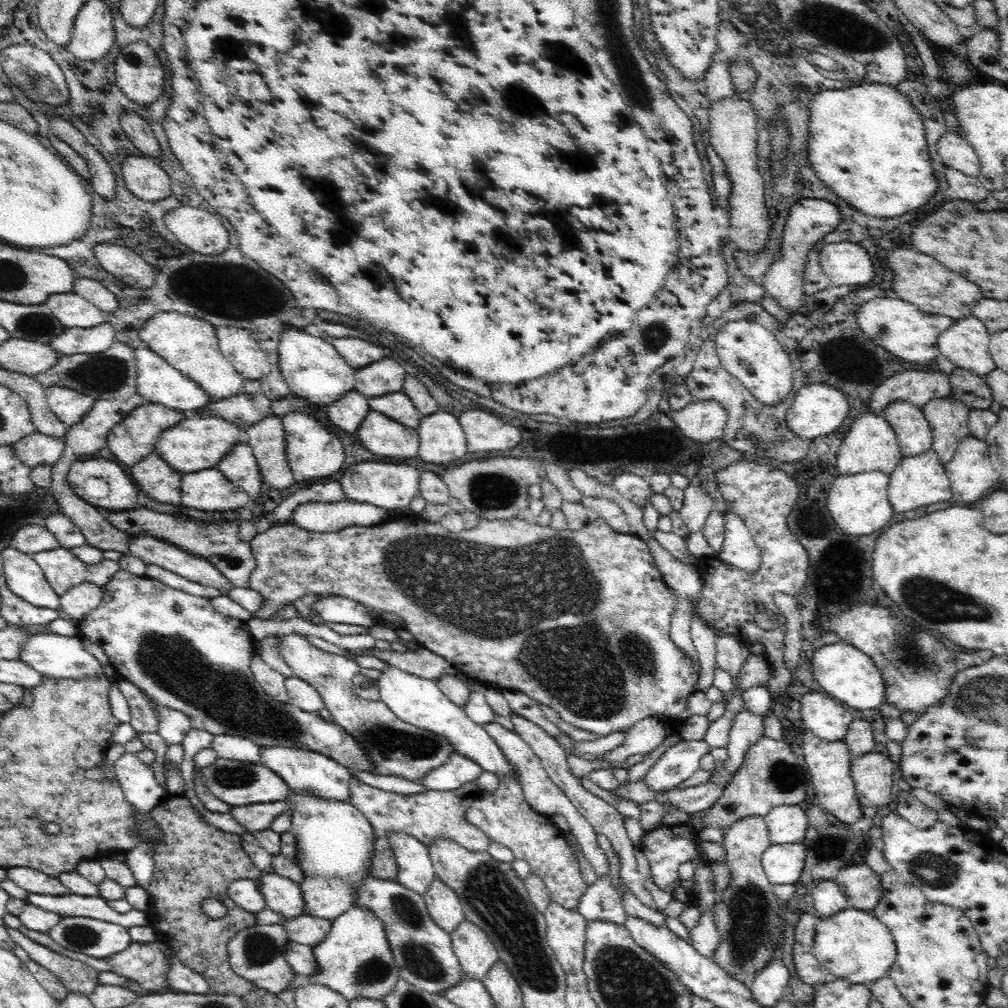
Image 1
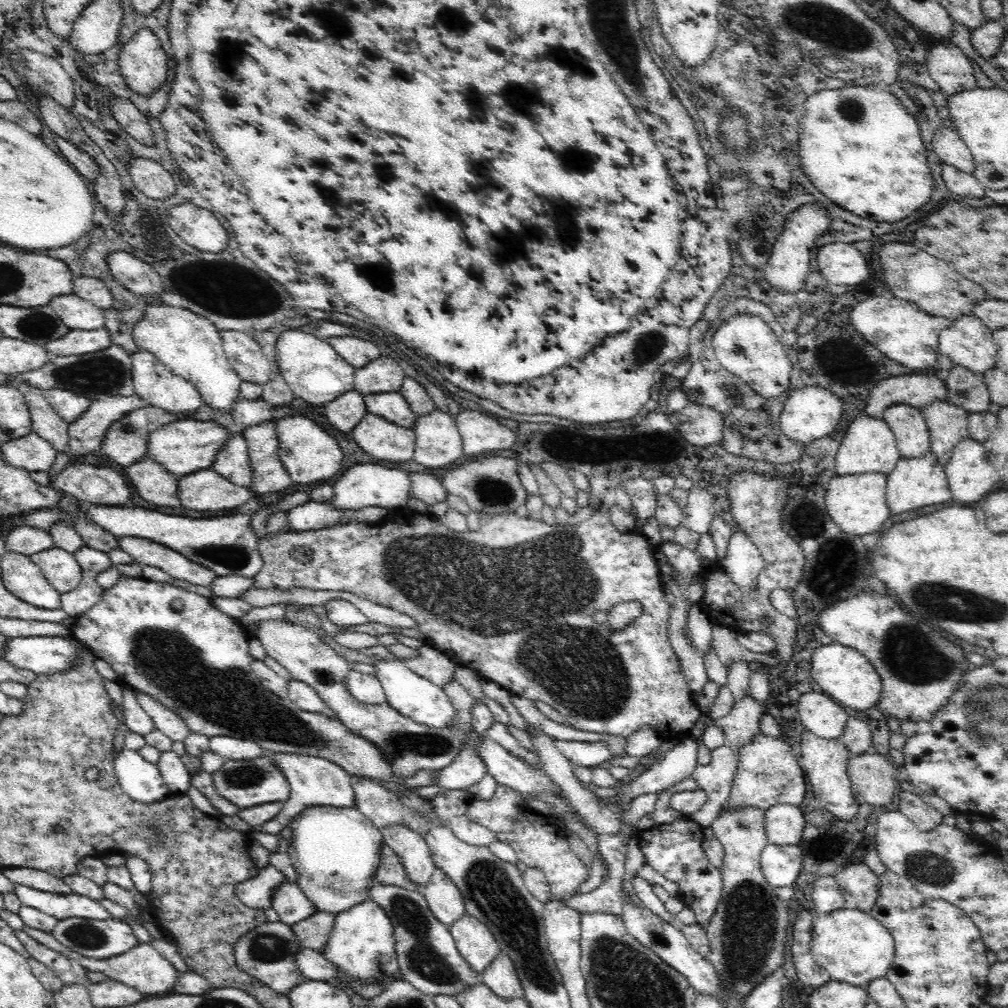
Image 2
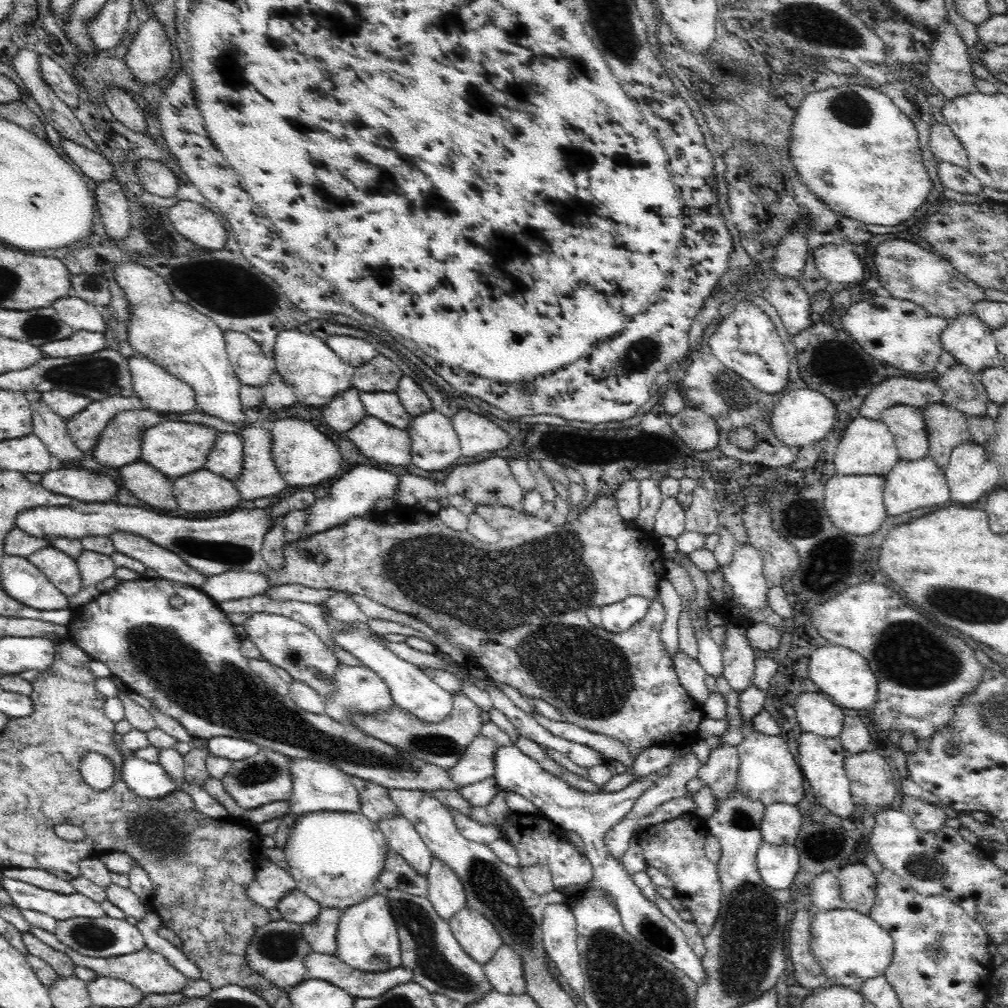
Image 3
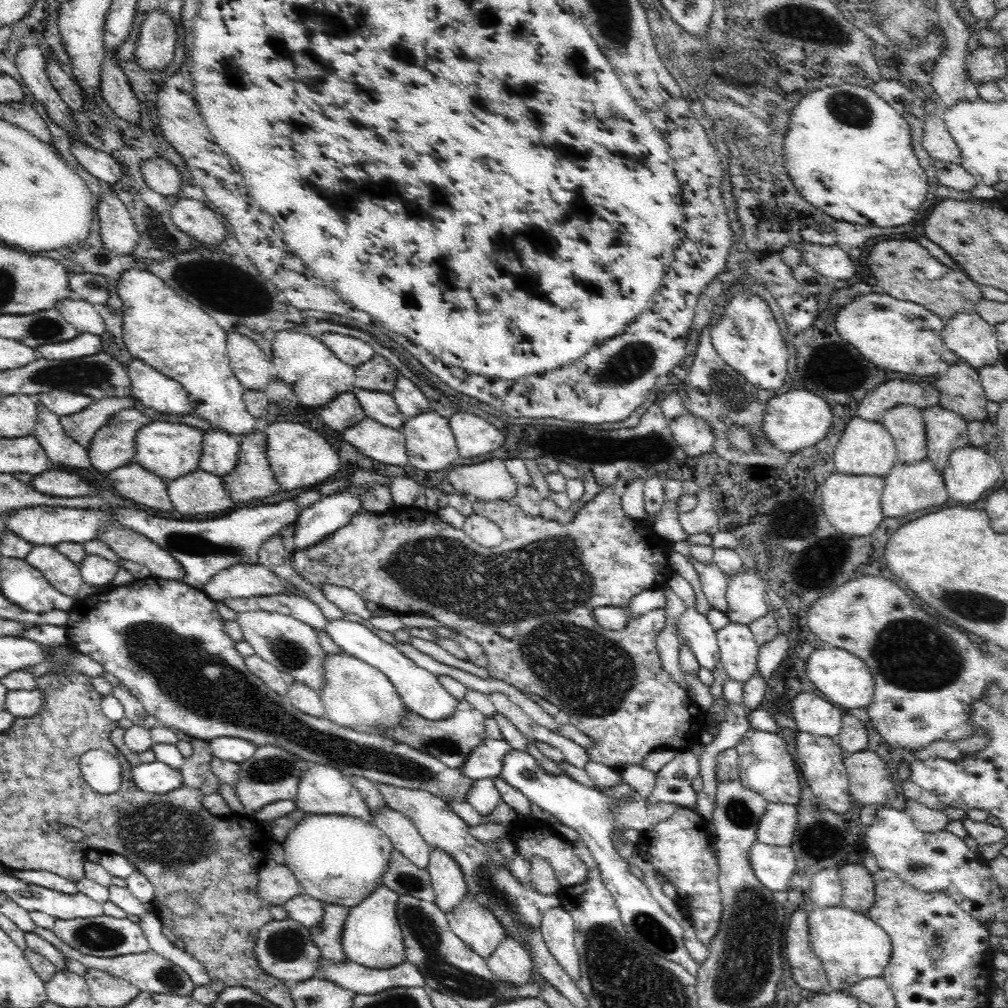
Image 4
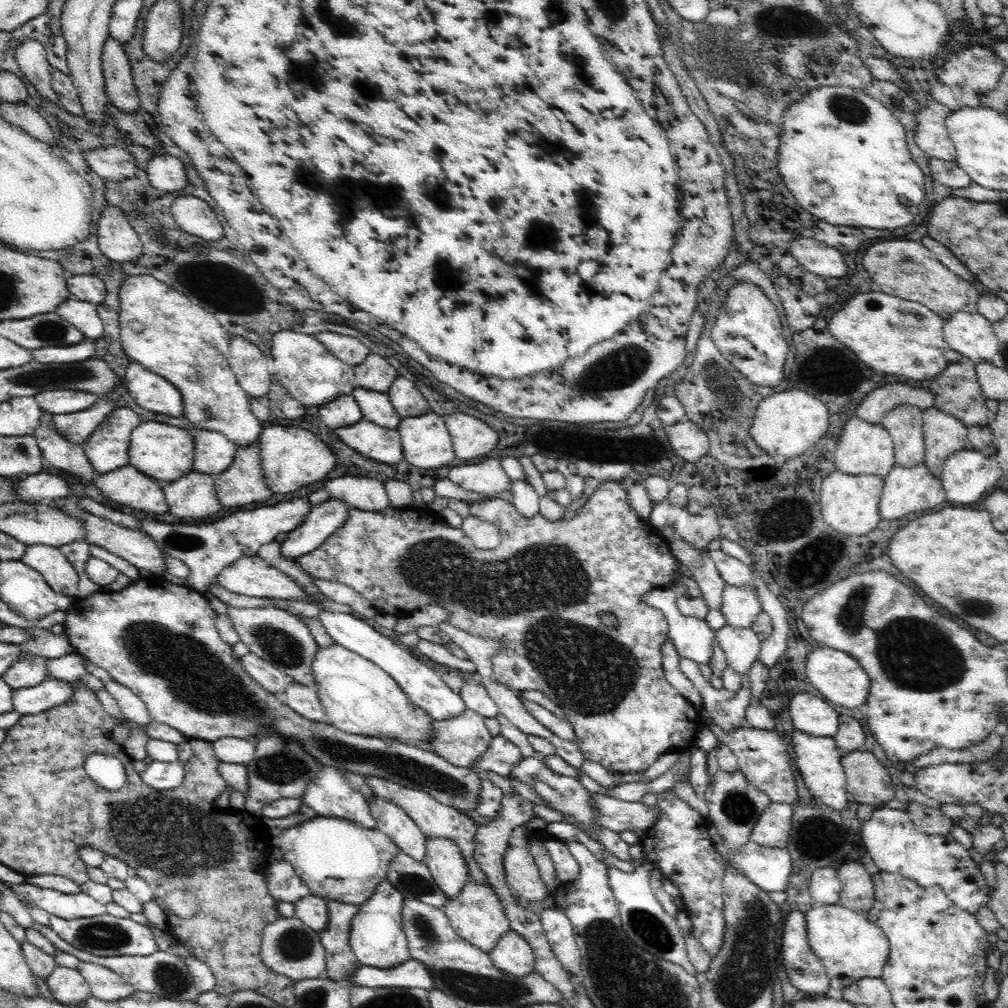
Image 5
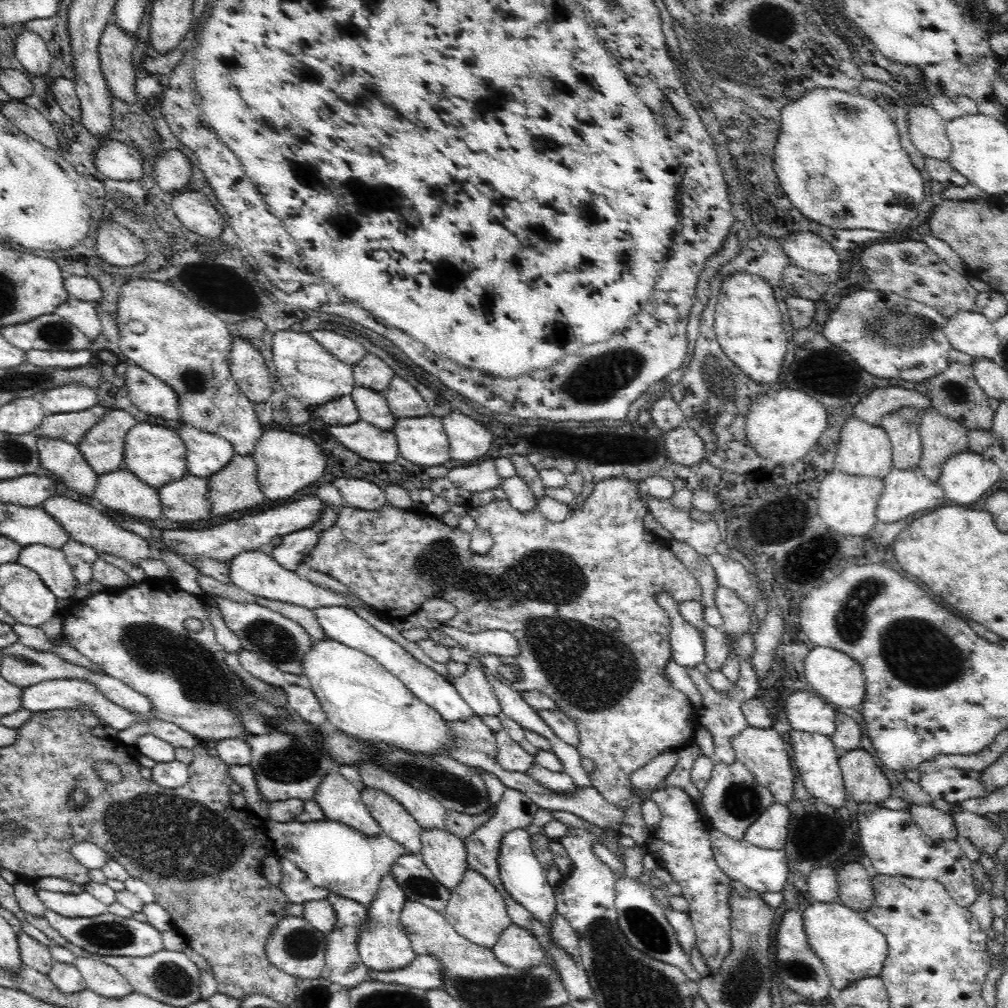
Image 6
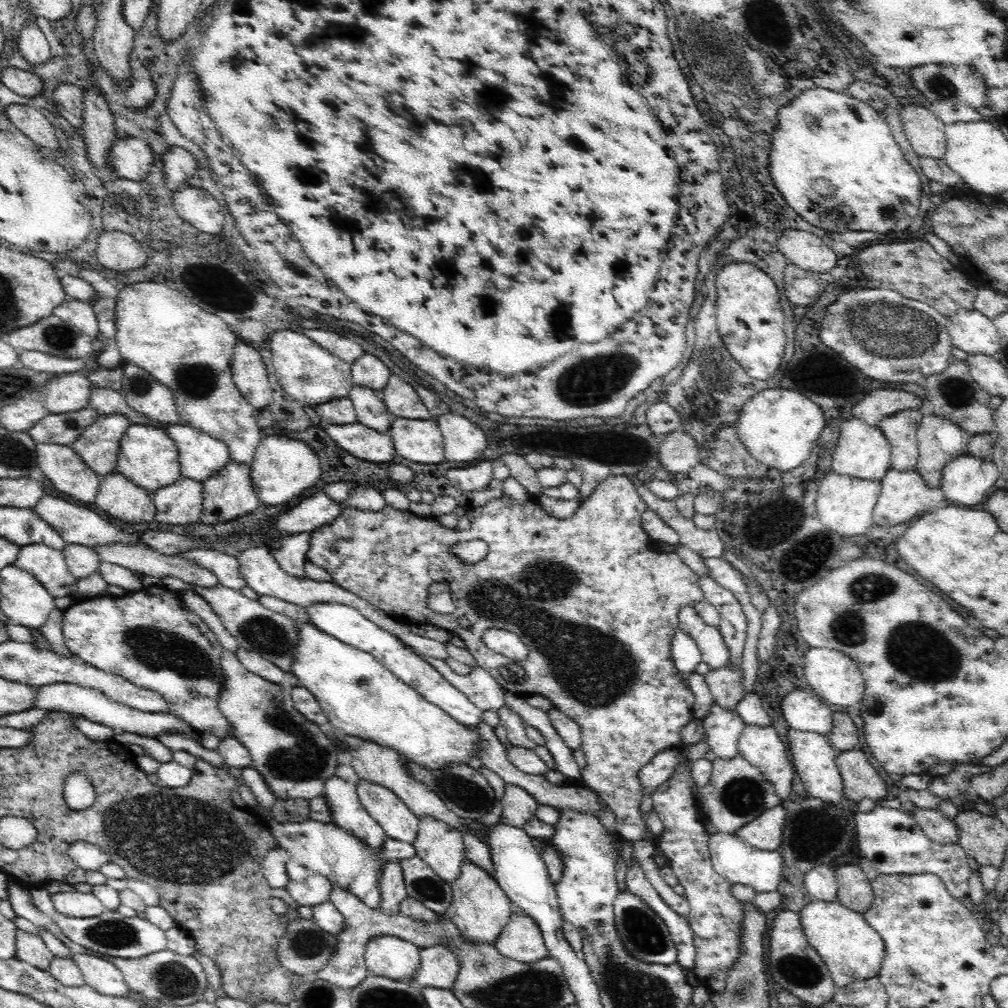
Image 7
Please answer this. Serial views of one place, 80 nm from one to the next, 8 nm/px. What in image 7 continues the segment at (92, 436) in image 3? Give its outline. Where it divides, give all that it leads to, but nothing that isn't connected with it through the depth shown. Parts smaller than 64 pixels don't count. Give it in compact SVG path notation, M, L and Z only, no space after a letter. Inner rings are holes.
M88 406L82 410L71 413L52 414L40 419L31 426L27 433L40 443L63 443L72 445L75 440L100 418L99 411Z

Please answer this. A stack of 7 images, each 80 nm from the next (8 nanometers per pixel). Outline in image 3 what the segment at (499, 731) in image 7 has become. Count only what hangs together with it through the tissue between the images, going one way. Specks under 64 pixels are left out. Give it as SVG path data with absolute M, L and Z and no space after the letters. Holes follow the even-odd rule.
M480 730L480 733L472 738L472 742L468 742L459 762L447 769L450 781L456 788L462 788L492 776L494 774L492 754L496 752L498 746L498 743L487 739Z

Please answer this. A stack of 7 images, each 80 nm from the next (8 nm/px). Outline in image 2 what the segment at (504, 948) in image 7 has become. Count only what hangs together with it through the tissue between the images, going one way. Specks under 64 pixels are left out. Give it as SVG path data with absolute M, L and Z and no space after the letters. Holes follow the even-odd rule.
M498 953L494 962L484 970L480 978L497 998L502 998L505 1002L524 999L514 964L505 954Z

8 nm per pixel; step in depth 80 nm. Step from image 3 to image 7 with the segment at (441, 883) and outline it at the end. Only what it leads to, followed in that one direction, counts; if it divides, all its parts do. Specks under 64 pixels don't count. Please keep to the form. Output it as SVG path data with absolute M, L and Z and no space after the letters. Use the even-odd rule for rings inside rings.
M420 817L416 840L413 842L418 855L442 881L452 884L459 876L465 861L463 834L432 817Z

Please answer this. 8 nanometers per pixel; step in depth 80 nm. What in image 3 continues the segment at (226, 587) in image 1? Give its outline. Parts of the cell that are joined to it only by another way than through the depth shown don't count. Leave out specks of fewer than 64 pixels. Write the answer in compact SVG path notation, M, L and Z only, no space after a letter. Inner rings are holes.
M116 534L110 538L115 550L140 561L145 568L155 570L166 580L181 582L198 591L201 591L207 581L207 574L194 570L181 556L148 541L148 538L134 534Z

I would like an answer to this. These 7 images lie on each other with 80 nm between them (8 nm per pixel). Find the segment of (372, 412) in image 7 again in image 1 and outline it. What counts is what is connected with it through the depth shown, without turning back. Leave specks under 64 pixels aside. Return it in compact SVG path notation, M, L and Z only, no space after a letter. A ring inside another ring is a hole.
M403 390L381 397L369 398L368 402L371 410L378 410L395 419L396 422L412 429L417 430L420 421L424 418L424 415L416 410L414 403Z

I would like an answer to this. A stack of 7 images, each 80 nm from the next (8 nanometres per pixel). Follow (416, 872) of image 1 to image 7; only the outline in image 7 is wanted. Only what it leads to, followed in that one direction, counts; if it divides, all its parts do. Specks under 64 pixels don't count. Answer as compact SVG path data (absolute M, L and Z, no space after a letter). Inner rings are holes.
M360 781L357 793L362 806L384 829L388 837L413 846L419 818L390 789L372 782Z

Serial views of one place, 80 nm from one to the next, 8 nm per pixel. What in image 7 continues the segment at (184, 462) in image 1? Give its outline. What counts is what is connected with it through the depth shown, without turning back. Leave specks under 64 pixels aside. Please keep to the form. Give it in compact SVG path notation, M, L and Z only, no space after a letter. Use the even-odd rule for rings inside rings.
M142 424L130 425L120 441L120 454L115 472L132 479L137 486L144 487L146 491L154 494L160 488L181 480L179 452L166 429Z

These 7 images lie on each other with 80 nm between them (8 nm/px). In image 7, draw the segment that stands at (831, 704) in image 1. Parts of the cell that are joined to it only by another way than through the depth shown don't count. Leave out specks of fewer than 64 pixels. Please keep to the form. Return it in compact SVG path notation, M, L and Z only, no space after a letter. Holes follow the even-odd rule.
M793 690L782 699L781 709L792 729L825 736L832 730L834 711L824 706L816 694Z

